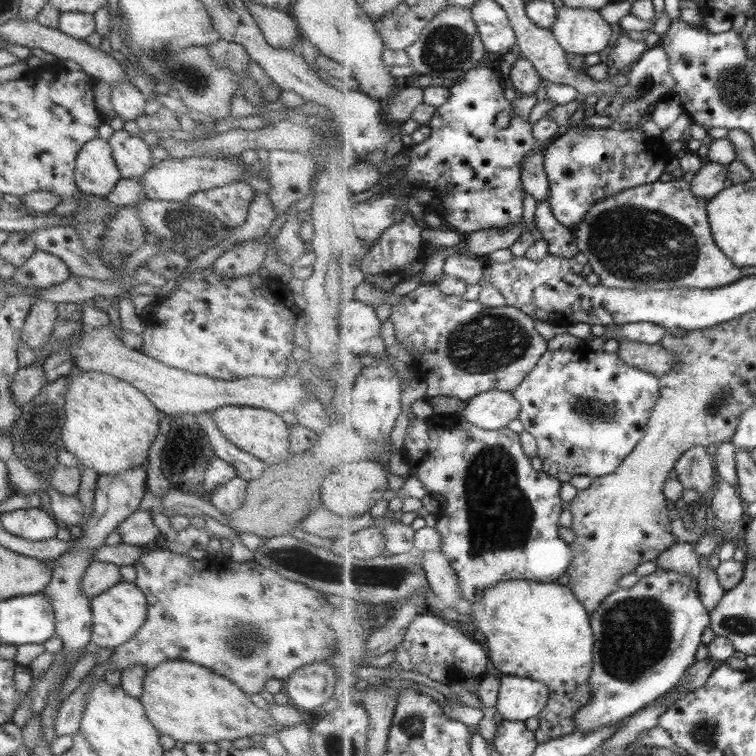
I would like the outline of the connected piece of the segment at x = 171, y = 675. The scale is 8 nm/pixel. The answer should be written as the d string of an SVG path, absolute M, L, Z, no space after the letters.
M182 659L164 661L147 671L144 692L139 701L145 708L148 721L159 734L185 744L232 742L234 739L250 738L250 735L276 736L281 729L267 710L254 705L250 695L242 692L234 682Z

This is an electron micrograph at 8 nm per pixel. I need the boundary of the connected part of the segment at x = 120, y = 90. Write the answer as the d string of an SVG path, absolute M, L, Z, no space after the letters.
M122 80L120 84L110 84L112 88L111 103L118 117L126 120L136 120L144 114L146 96L129 81Z

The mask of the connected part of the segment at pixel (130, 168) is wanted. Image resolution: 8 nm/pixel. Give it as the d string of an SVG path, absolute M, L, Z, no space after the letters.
M125 129L114 131L108 144L112 147L114 162L122 178L142 176L155 163L156 159L151 156L151 147L140 134L130 134Z

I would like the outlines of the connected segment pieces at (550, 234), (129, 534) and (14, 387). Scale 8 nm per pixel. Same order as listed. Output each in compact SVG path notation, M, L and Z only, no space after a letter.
M550 201L538 204L536 218L541 237L550 244L551 255L574 261L574 256L581 253L579 240L577 240L573 228L559 222Z
M138 507L135 512L117 526L121 534L122 543L145 546L148 542L154 542L161 530L154 525L153 513Z
M30 365L14 374L10 382L12 396L18 406L28 404L44 388L45 373L42 366Z

